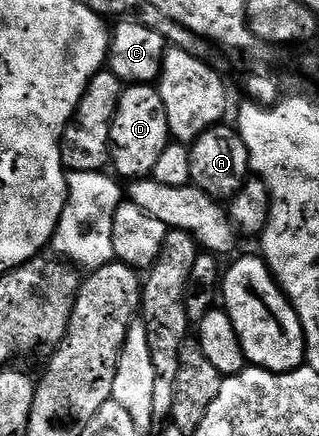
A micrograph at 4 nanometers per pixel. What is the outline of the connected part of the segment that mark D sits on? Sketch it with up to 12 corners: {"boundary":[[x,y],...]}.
{"boundary":[[126,85],[112,169],[150,177],[170,141],[156,85]]}

